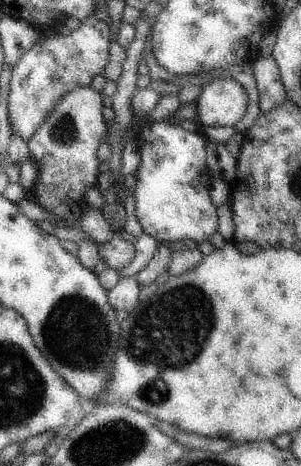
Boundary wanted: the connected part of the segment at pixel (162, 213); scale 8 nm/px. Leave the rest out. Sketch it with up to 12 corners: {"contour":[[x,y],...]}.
{"contour":[[164,121],[137,134],[135,211],[157,242],[219,226],[208,139]]}

